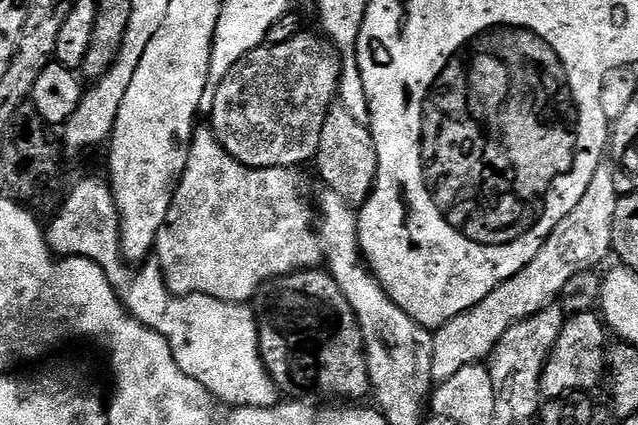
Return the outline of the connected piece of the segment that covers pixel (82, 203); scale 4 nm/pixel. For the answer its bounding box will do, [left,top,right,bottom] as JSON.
[45,178,277,408]

